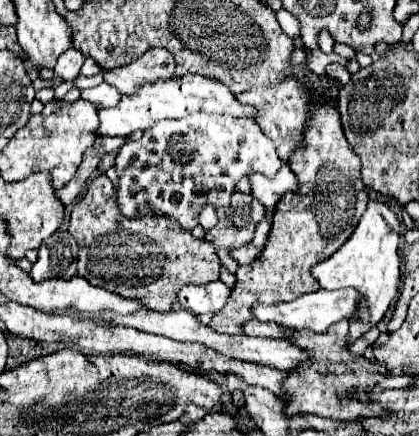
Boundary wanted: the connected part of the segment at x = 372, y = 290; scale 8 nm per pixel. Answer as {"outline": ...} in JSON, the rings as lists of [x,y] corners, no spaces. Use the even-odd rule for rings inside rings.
{"outline":[[[370,200],[366,212],[362,214],[356,230],[352,236],[340,246],[336,254],[326,258],[324,262],[316,264],[312,268],[312,276],[320,282],[322,288],[326,290],[336,290],[344,286],[354,286],[368,302],[370,308],[370,318],[368,320],[356,320],[358,310],[348,316],[350,332],[348,332],[348,342],[354,342],[360,334],[368,332],[368,328],[376,326],[386,310],[390,308],[390,302],[398,296],[398,286],[400,286],[400,276],[402,276],[402,262],[398,256],[398,244],[400,244],[400,218],[392,212],[392,208],[386,202]]]}

